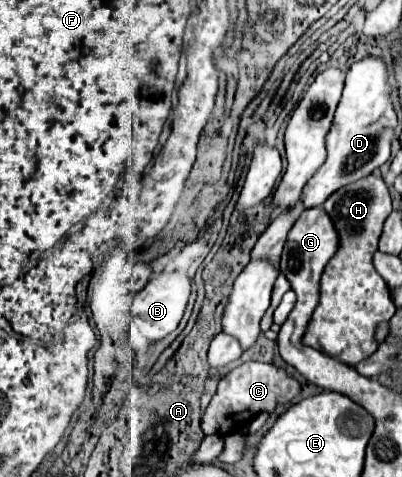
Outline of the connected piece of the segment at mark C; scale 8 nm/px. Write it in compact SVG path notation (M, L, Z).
M249 361L239 367L235 367L231 373L227 373L219 385L217 393L213 395L205 419L201 423L205 435L229 435L241 431L257 413L273 413L277 405L291 401L301 391L301 385L297 379L285 373L285 369L279 369L271 363L257 363Z

